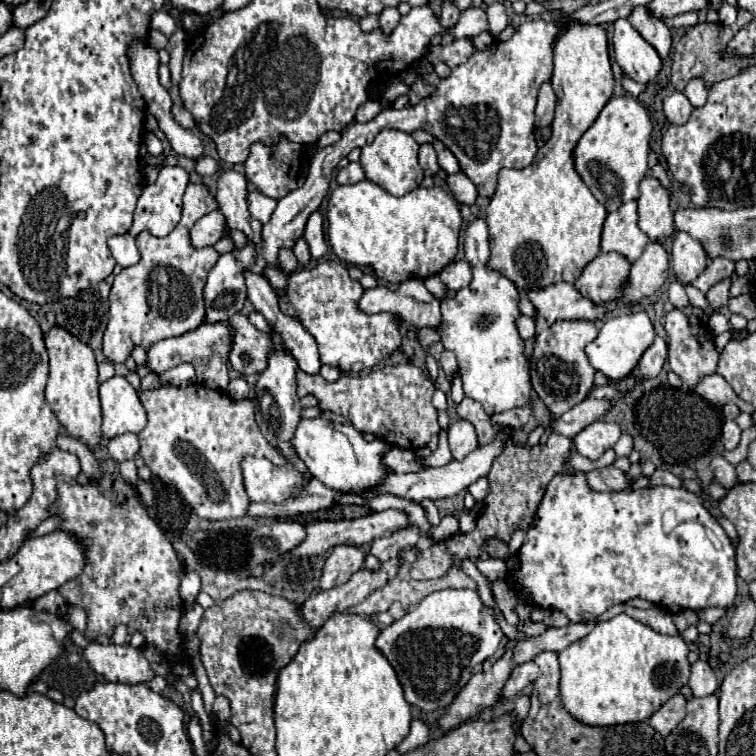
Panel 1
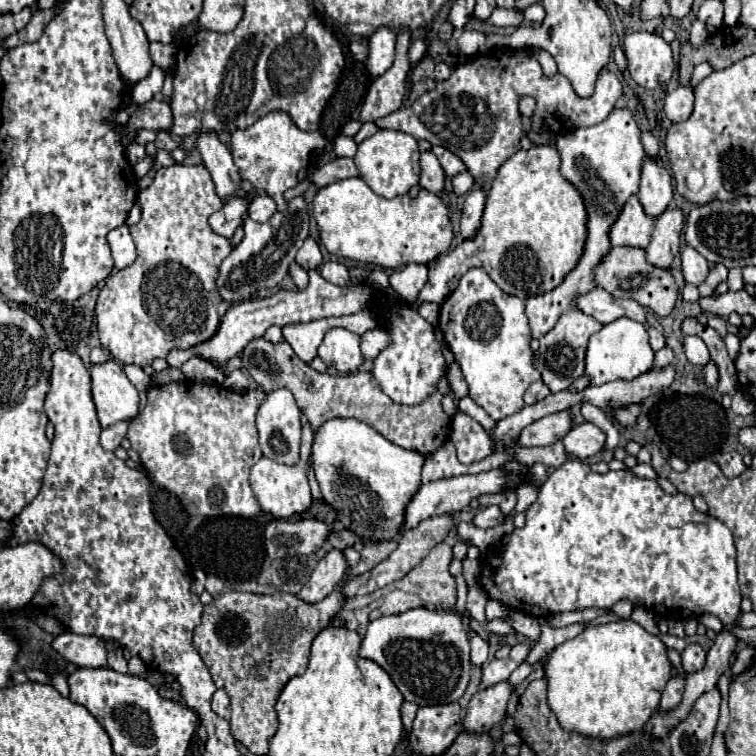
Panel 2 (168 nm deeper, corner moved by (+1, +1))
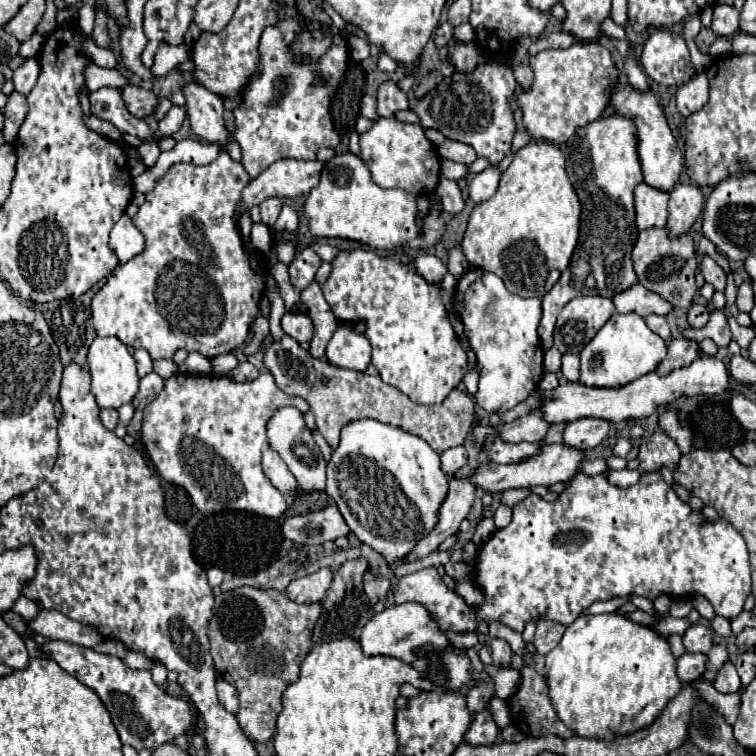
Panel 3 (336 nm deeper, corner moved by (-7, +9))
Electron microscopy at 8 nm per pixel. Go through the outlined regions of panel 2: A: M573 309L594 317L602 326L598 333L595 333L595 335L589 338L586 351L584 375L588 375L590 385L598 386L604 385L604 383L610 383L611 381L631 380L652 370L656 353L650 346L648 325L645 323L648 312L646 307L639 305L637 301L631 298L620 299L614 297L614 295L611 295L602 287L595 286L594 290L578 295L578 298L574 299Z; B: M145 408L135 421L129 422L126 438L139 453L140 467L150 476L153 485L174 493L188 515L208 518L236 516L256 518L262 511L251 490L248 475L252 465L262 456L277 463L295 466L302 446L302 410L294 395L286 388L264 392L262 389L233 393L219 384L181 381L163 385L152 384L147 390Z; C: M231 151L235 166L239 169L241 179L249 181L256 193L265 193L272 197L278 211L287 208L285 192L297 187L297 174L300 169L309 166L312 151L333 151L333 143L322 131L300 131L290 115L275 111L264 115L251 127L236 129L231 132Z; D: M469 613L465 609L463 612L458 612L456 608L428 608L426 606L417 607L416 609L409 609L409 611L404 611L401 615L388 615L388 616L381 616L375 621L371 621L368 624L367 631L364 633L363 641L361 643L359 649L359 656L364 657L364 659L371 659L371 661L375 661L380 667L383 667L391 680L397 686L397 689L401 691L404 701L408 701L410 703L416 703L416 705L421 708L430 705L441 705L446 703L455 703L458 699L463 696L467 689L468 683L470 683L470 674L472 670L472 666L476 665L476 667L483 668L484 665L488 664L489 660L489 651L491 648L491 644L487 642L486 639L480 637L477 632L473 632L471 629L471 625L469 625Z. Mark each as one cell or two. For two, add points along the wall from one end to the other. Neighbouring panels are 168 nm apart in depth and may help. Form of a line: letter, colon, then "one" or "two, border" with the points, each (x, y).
A: two, border (644, 323), (628, 316), (619, 316), (602, 326)
B: two, border (266, 392), (255, 416), (257, 440), (262, 455)
C: one
D: two, border (472, 631), (468, 635), (469, 660), (472, 665)

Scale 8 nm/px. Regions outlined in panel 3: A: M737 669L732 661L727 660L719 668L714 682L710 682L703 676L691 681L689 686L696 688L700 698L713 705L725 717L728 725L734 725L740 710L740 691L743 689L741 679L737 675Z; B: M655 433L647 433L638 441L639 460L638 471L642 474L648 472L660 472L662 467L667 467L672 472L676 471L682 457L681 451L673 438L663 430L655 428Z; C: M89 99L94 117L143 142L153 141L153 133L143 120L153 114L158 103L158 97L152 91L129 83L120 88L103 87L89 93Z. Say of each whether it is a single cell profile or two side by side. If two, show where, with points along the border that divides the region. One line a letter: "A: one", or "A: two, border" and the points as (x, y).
A: two, border (712, 682), (720, 692), (739, 692)
B: one
C: two, border (120, 88), (124, 106), (136, 117), (142, 119)

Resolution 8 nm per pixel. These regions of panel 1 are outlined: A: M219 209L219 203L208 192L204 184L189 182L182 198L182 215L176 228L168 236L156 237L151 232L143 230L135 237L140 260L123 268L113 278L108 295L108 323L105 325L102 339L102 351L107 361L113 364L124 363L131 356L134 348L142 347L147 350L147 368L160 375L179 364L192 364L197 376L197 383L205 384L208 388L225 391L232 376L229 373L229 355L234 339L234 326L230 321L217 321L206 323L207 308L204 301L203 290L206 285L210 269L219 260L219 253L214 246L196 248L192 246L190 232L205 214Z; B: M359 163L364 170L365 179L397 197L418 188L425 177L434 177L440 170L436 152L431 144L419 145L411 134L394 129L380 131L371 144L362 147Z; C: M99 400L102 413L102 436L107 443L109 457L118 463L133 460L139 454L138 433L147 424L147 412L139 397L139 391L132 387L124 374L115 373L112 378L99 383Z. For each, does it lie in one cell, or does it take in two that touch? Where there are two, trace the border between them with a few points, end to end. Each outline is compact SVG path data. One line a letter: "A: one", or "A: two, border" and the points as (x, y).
A: two, border (205, 323), (201, 323), (194, 329), (181, 335), (160, 339), (147, 350)
B: two, border (420, 145), (417, 153), (417, 162), (425, 176)
C: two, border (137, 434), (124, 432), (111, 437), (106, 442)

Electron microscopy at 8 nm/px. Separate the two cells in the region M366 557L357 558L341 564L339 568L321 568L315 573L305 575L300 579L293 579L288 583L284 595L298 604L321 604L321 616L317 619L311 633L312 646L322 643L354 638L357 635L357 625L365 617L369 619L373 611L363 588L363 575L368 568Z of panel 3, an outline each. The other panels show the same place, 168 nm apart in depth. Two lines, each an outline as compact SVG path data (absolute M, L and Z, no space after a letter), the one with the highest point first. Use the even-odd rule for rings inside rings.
M366 557L357 558L341 564L336 568L333 582L327 594L321 599L321 616L317 619L311 633L312 646L322 643L345 639L345 637L354 638L357 635L357 625L365 617L369 619L373 611L363 588L363 575L368 568L368 559Z
M321 568L319 571L305 575L300 579L293 579L288 583L284 595L298 604L321 602L333 582L335 573L336 568Z

